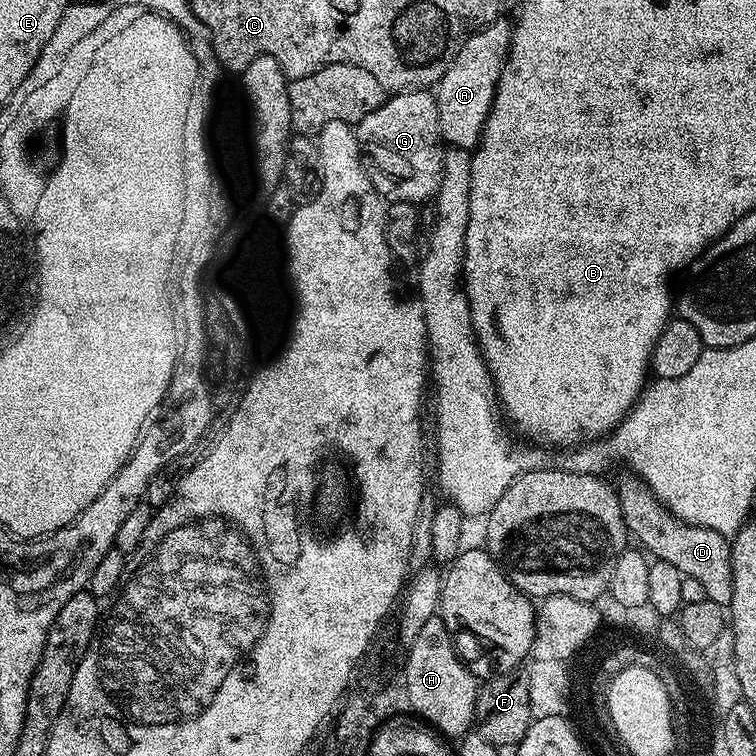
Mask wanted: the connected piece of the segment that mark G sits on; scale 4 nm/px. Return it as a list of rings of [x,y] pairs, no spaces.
[[[409,90],[389,95],[378,110],[355,125],[361,153],[372,156],[372,186],[389,201],[431,201],[442,182],[446,145],[440,138],[436,97],[428,90]]]

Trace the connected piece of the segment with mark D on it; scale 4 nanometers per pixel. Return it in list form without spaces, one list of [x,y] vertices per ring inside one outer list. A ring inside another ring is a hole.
[[[624,472],[615,481],[616,496],[622,508],[624,524],[629,535],[649,555],[673,563],[684,577],[697,579],[706,591],[707,599],[720,607],[731,605],[733,600],[733,568],[731,541],[710,527],[685,524],[664,507],[635,473]]]

